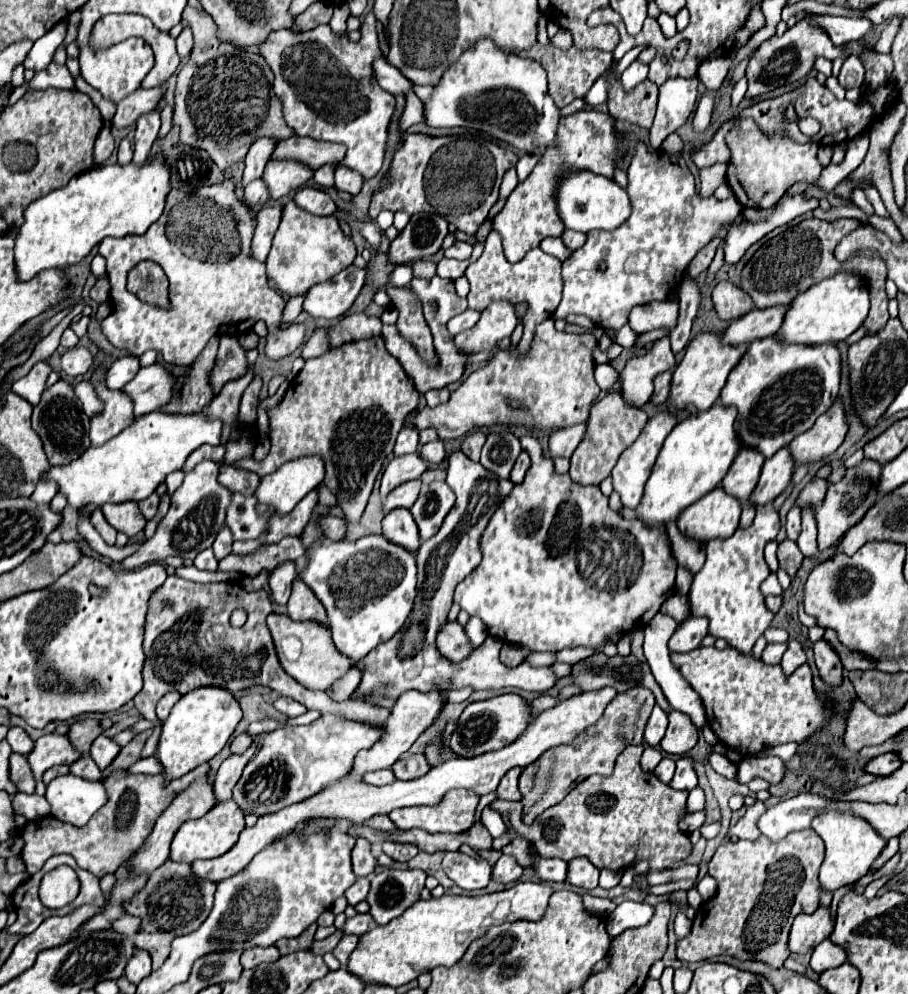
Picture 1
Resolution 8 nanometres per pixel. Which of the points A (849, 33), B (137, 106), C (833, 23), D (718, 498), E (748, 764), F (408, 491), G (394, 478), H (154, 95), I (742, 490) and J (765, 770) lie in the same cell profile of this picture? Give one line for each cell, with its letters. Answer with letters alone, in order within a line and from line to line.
A C
B H
D
E J
F
G
I

